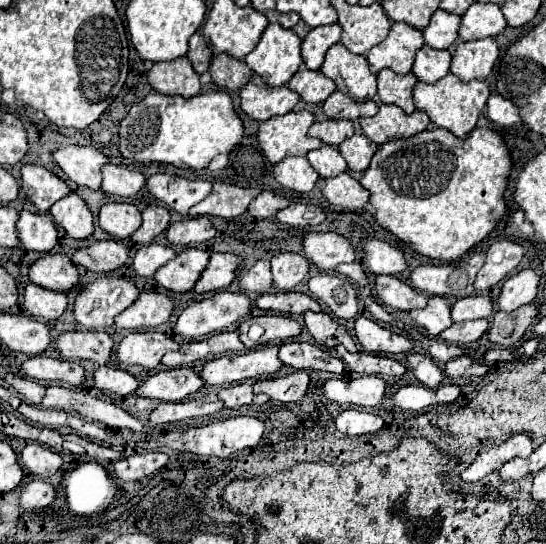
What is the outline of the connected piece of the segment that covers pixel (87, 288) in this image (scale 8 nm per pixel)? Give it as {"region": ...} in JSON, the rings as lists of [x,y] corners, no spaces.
{"region":[[[101,274],[81,286],[75,298],[75,320],[87,330],[109,330],[113,318],[139,296],[137,286],[125,276]]]}

